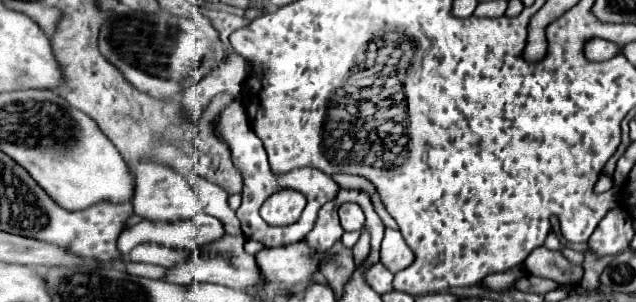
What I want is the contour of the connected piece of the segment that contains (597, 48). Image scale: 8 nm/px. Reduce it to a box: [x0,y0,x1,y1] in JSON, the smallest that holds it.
[583,38,619,60]

